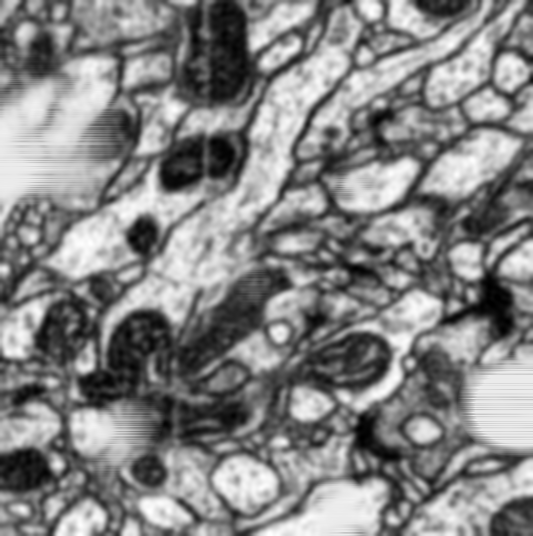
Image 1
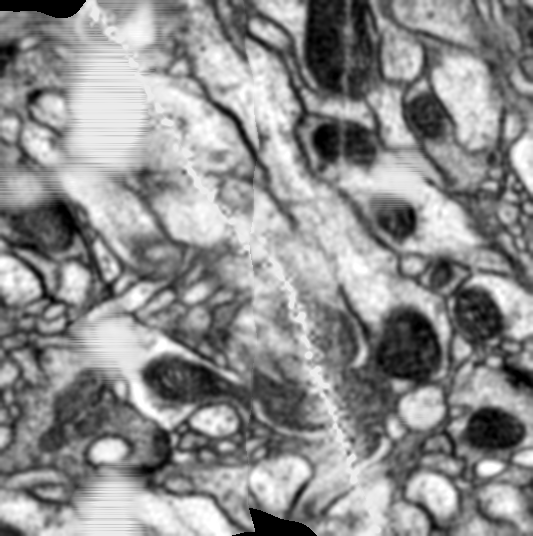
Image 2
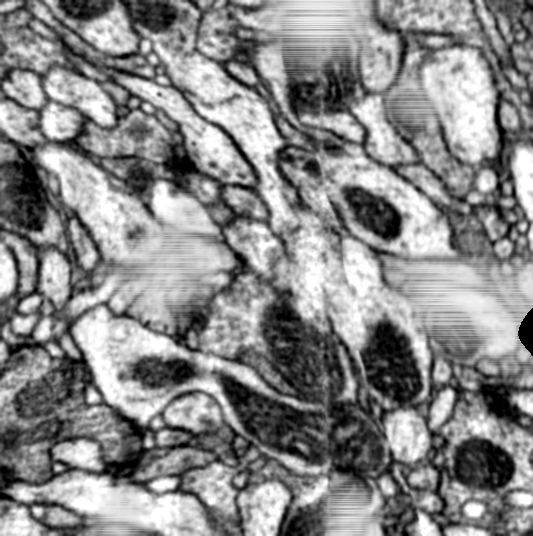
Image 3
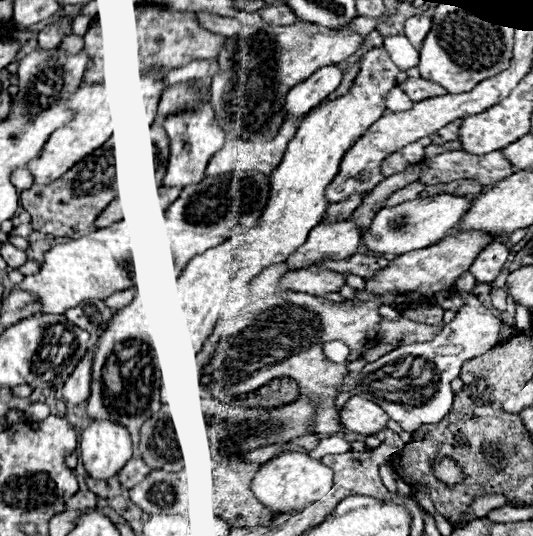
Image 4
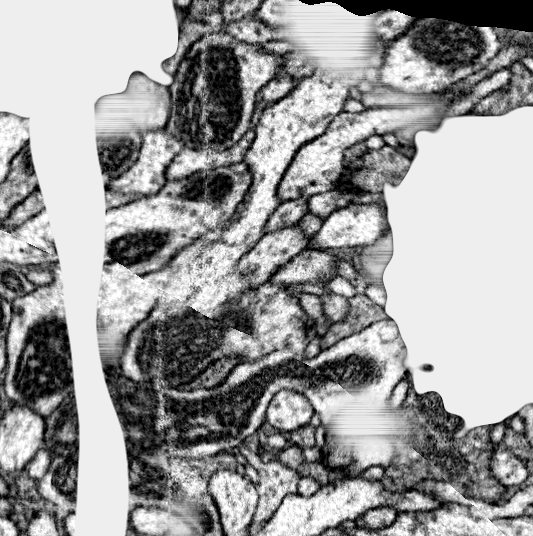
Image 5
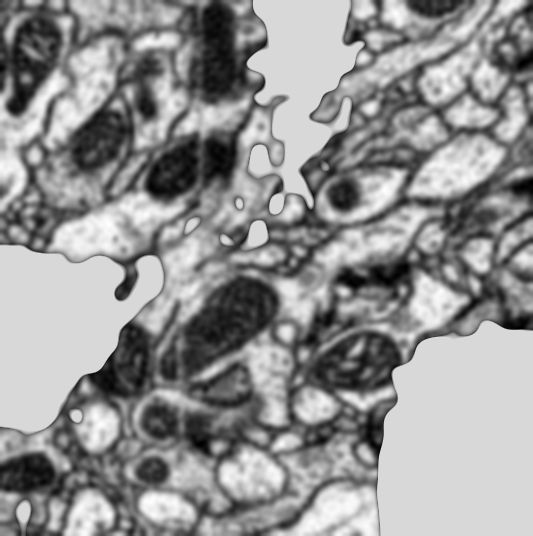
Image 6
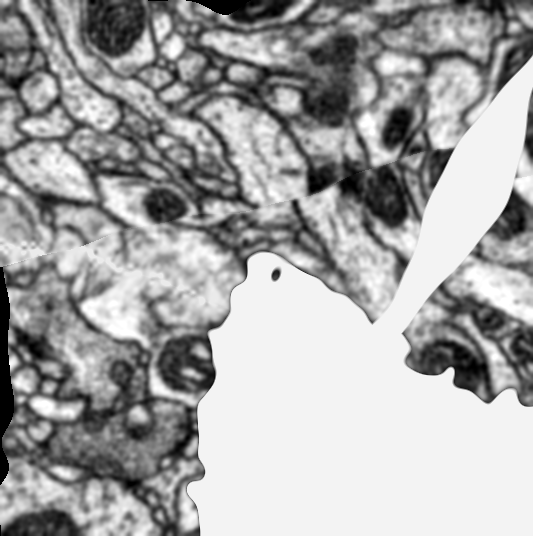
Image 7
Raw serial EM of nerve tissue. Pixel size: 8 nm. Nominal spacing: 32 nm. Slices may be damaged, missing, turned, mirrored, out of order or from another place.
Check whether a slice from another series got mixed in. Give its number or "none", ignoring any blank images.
none

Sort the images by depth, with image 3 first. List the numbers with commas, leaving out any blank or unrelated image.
3, 5, 2, 1, 4, 6, 7

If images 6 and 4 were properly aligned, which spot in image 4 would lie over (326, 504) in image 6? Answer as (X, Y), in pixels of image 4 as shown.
(349, 516)

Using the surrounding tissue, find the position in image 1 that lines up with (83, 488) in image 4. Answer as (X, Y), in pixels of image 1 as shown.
(73, 466)

